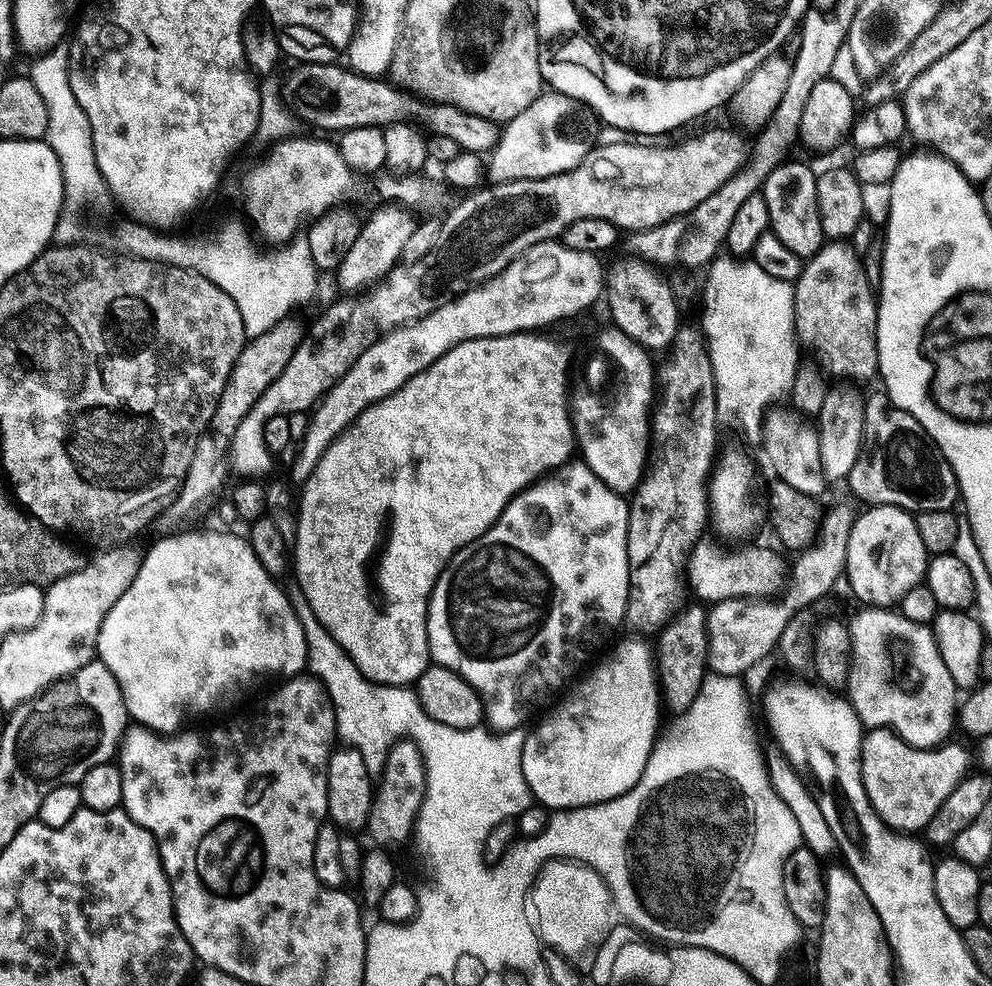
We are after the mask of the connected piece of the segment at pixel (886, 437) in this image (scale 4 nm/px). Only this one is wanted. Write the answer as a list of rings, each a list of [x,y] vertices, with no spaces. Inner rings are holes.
[[[877,390],[864,402],[864,441],[846,484],[868,506],[889,504],[907,512],[949,510],[958,500],[956,475],[948,459],[912,415],[896,407],[888,393]]]

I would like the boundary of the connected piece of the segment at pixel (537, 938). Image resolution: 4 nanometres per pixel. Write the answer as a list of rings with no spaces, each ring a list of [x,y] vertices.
[[[556,852],[555,858],[538,866],[538,874],[532,875],[524,896],[520,896],[520,909],[520,924],[528,924],[532,944],[536,944],[536,956],[542,956],[546,964],[556,964],[552,952],[564,952],[564,956],[572,956],[568,960],[572,968],[588,968],[588,940],[604,940],[612,948],[636,944],[636,920],[620,908],[620,900],[612,892],[612,880],[592,860],[584,860],[584,856]]]

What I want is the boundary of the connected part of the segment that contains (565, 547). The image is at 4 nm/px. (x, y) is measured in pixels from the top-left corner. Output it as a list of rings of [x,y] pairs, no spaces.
[[[565,462],[535,484],[529,484],[523,492],[512,498],[504,507],[501,516],[477,540],[463,544],[441,570],[432,597],[428,600],[428,650],[431,659],[439,667],[458,673],[471,688],[479,692],[481,700],[484,701],[487,723],[492,723],[491,727],[500,734],[519,729],[524,716],[535,710],[540,696],[559,697],[564,680],[575,681],[576,672],[585,671],[584,663],[595,652],[603,650],[604,643],[608,640],[608,632],[624,624],[624,612],[628,609],[628,500],[621,493],[606,486],[606,482],[602,482],[602,478],[598,478],[598,474],[594,474],[594,470],[590,470],[587,464],[572,463]]]

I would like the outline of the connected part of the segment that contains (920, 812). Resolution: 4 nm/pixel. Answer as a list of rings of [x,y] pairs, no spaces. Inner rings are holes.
[[[874,728],[863,733],[860,742],[860,777],[864,783],[864,789],[868,795],[868,800],[870,803],[872,803],[872,808],[875,809],[876,813],[878,813],[879,816],[881,816],[881,818],[885,820],[885,822],[888,823],[891,828],[895,828],[901,832],[907,832],[909,834],[919,833],[919,828],[920,831],[927,829],[930,818],[934,818],[934,814],[942,806],[942,802],[946,802],[946,798],[954,790],[954,786],[959,784],[961,779],[964,778],[967,771],[965,768],[968,764],[968,760],[970,764],[969,749],[967,752],[966,749],[959,748],[958,745],[952,743],[953,742],[945,743],[939,750],[936,748],[915,748],[913,744],[907,744],[907,742],[905,742],[901,736],[896,735],[896,733],[890,728]]]

